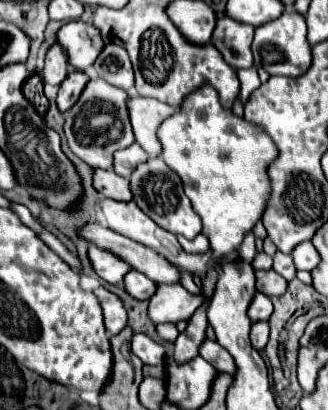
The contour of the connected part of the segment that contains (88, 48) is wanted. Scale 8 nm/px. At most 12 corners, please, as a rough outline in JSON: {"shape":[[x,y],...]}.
{"shape":[[84,21],[58,31],[76,71],[88,69],[104,49],[100,31]]}

